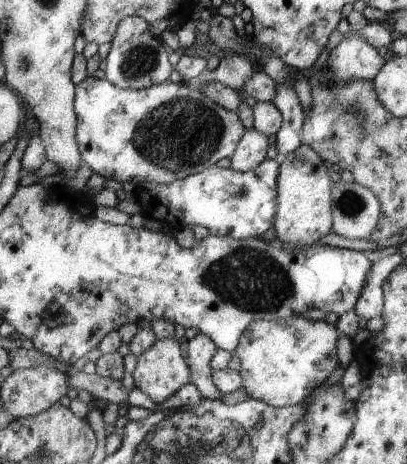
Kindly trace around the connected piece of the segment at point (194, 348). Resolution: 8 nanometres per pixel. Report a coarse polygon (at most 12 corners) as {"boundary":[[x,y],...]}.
{"boundary":[[204,333],[187,342],[187,363],[203,398],[221,399],[212,359],[219,348]]}

